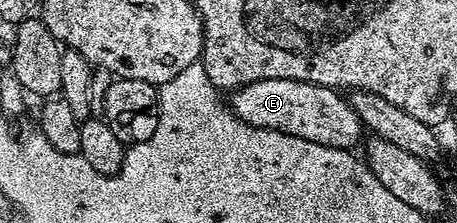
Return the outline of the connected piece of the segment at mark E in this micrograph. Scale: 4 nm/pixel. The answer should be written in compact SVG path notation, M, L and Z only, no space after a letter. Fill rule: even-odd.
M259 80L232 91L231 110L241 121L257 130L278 130L315 144L349 150L357 141L357 145L362 141L363 127L348 97L340 98L337 94L340 93L334 87L299 80Z

